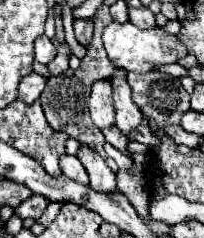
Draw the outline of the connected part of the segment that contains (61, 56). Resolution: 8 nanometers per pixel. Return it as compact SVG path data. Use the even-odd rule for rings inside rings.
M54 40L54 44L58 48L58 54L56 54L56 58L50 64L46 64L48 76L58 76L58 74L62 74L62 72L68 70L68 54L70 54L70 48L66 44L56 42L56 40Z

